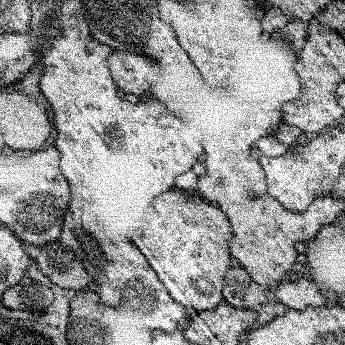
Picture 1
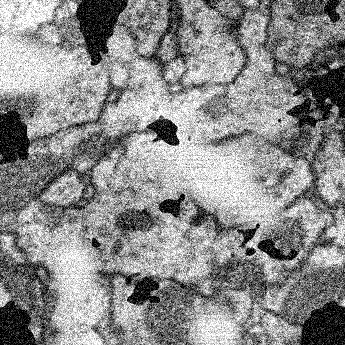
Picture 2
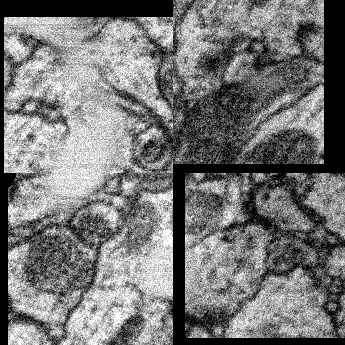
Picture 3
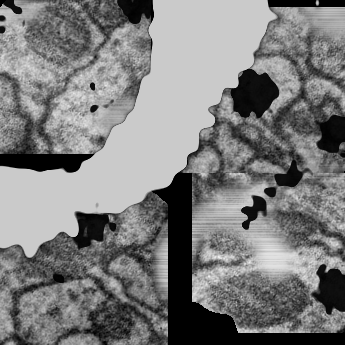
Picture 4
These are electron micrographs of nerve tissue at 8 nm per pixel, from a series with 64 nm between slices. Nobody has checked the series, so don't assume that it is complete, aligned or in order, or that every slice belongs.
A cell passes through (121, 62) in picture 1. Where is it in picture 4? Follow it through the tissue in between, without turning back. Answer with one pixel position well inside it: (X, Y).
(38, 45)

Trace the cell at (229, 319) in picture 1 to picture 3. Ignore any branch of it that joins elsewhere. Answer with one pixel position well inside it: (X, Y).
(276, 204)

